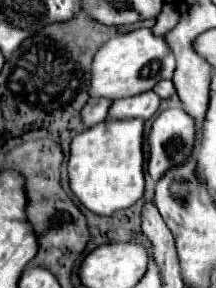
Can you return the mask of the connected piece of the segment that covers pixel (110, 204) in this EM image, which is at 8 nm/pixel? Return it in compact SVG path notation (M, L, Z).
M102 121L100 125L90 127L88 131L76 135L70 143L70 159L68 159L68 177L70 189L78 197L78 201L96 215L112 215L118 209L126 209L134 205L144 191L144 175L142 175L142 125L144 121Z

